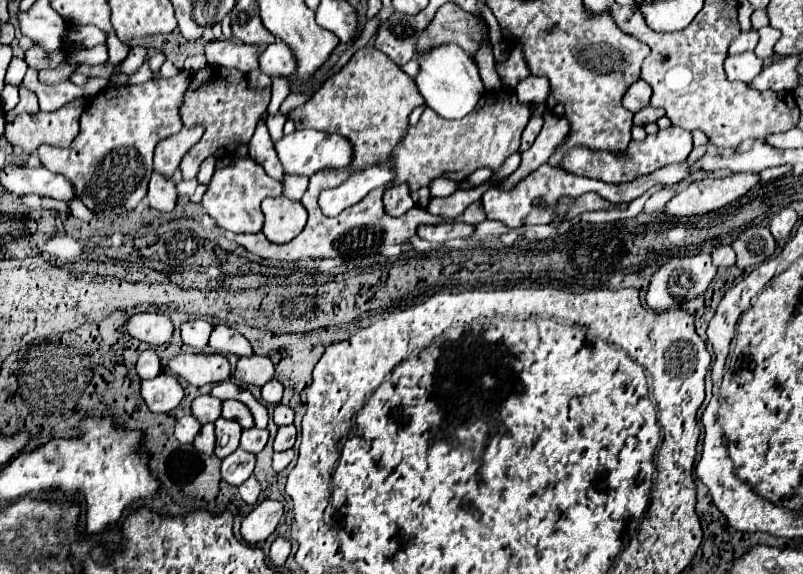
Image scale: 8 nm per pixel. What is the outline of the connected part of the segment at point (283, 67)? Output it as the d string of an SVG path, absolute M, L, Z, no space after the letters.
M276 39L260 55L260 69L266 75L288 75L288 77L294 75L296 63L294 63L294 55L292 55L290 47L286 43L282 43L280 39Z

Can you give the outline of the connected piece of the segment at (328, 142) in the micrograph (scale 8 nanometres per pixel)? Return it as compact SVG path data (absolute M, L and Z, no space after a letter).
M302 129L302 131L294 131L290 135L284 135L280 141L274 143L274 149L276 149L276 155L278 155L284 171L290 175L310 177L312 173L326 169L326 167L342 169L352 159L352 145L348 139L344 139L340 135L326 135L316 129Z

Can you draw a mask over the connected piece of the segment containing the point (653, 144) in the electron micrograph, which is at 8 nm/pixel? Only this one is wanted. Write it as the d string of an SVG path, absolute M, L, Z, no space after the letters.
M670 125L668 129L660 129L654 135L646 135L646 139L642 141L630 141L628 149L624 153L614 153L614 151L590 151L586 147L572 147L570 151L566 151L566 159L562 159L560 167L568 173L580 175L580 177L590 177L590 179L598 179L604 183L626 183L626 181L634 181L640 175L648 175L660 167L666 167L670 163L678 163L684 161L690 151L692 151L692 133L684 131L676 125Z

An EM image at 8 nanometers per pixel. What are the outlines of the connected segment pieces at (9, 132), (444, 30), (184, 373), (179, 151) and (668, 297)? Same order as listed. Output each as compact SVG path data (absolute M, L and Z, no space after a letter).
M74 99L54 113L20 113L14 121L6 123L4 137L16 147L18 153L36 151L44 143L56 147L70 145L76 135L78 117L84 111L84 103L86 99Z
M446 3L438 9L434 19L428 23L428 27L420 33L416 51L424 53L432 47L456 43L466 53L474 55L486 35L486 25L472 13L466 13L454 3Z
M178 353L168 361L168 369L194 387L220 383L230 375L230 363L220 353Z
M194 125L194 127L182 127L182 131L178 131L178 135L172 135L170 139L162 139L154 149L154 171L162 175L172 175L180 165L182 157L186 155L186 151L192 145L196 145L202 135L204 127Z
M698 253L690 257L670 257L664 265L660 265L652 273L648 281L648 291L646 291L646 303L650 309L668 309L674 305L682 305L688 297L694 299L702 291L706 291L714 275L716 275L716 267L712 265L710 255L706 253Z

